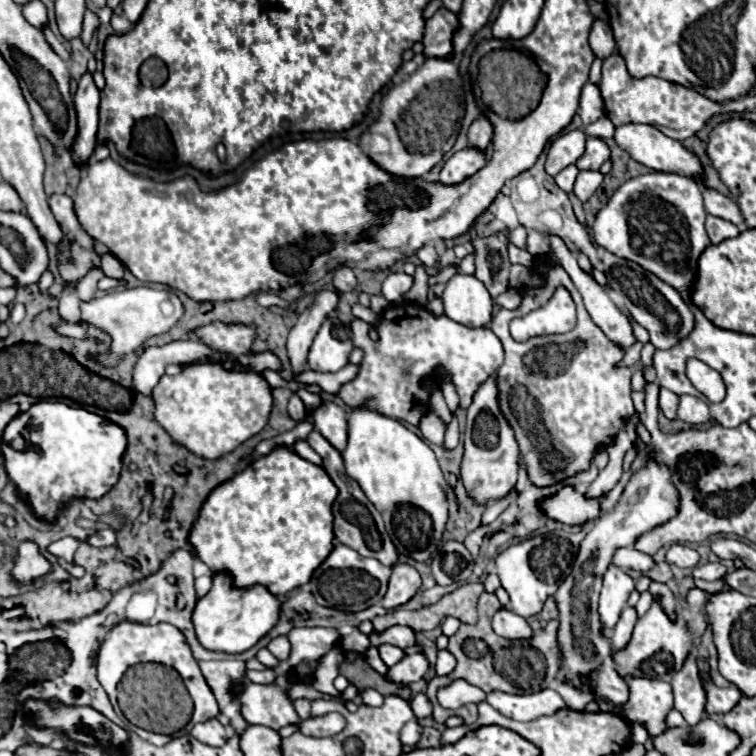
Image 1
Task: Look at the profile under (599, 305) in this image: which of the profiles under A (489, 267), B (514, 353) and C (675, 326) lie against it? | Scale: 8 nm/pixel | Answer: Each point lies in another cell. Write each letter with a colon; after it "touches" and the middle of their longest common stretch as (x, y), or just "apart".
A: apart
B: touches (586, 310)
C: touches (609, 294)

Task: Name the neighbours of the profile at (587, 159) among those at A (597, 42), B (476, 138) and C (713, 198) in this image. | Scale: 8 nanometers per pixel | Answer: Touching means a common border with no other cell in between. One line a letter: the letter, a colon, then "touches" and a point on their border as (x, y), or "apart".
A: apart
B: apart
C: apart

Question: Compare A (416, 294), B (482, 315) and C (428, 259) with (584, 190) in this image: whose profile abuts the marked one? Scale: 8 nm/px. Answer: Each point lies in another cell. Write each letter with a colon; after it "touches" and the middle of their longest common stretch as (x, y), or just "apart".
A: apart
B: apart
C: apart

